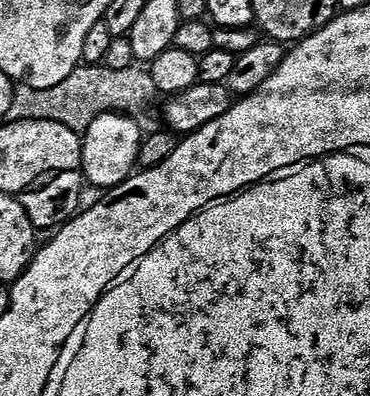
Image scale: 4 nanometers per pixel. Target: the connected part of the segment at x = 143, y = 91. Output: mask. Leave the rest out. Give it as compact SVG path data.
M82 65L73 70L67 81L39 92L38 99L41 100L38 101L37 108L31 111L31 115L32 118L55 121L59 125L67 125L67 129L84 133L91 121L95 121L95 117L110 113L137 113L133 111L149 106L158 95L155 81L142 66L111 69L104 65Z

